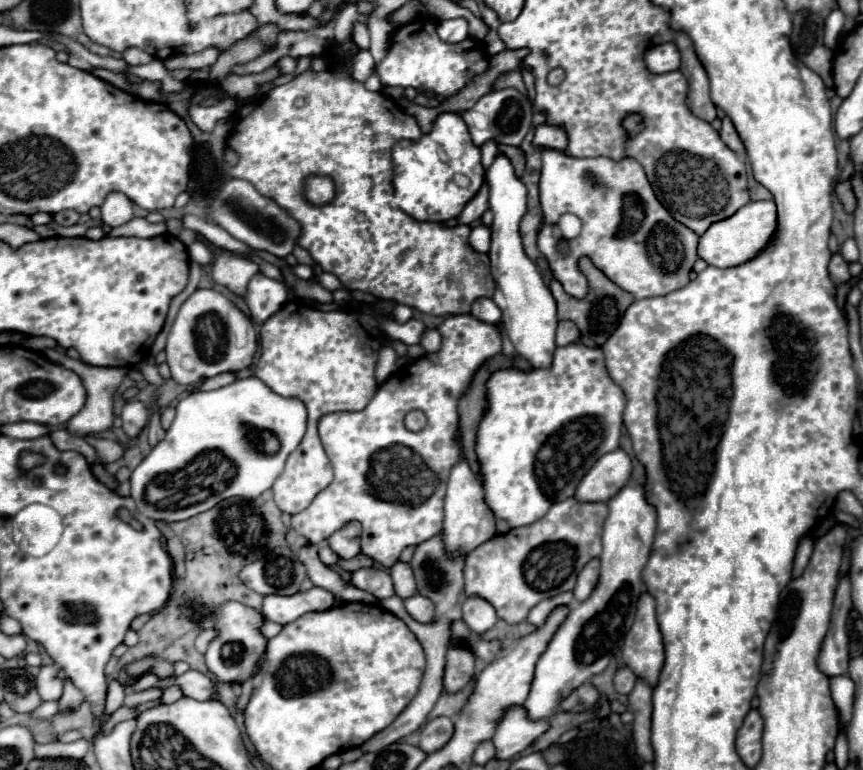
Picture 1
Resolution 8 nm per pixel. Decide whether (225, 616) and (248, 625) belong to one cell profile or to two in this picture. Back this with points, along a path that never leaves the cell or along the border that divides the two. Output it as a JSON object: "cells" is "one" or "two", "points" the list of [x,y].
{"cells":"one","points":[[239,629]]}

